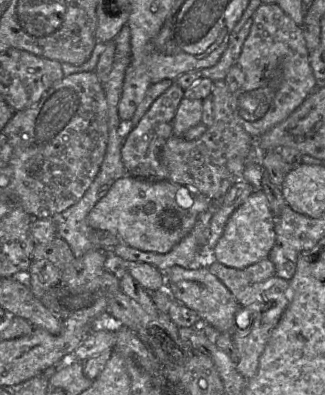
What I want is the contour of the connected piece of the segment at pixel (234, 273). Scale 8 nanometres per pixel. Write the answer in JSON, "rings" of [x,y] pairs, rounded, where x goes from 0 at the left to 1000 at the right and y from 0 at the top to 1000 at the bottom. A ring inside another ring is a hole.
{"rings":[[[828,651],[751,681],[683,671],[655,656],[637,676],[711,739],[726,762],[754,775],[778,765],[778,724],[849,699],[849,684]]]}

